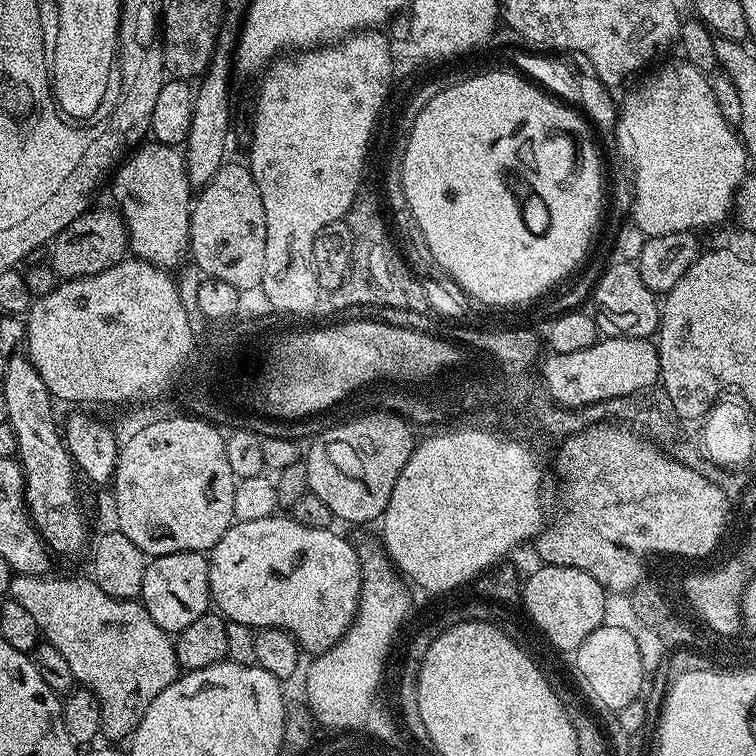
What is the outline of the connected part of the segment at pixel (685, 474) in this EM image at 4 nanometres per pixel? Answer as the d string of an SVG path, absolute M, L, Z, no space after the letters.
M592 424L589 428L576 430L571 435L563 437L562 445L557 450L556 468L560 472L568 472L564 476L564 509L556 516L556 521L549 523L539 536L535 537L536 552L541 556L544 564L557 564L558 566L570 566L582 570L586 574L590 574L590 578L594 578L604 587L605 593L614 591L630 591L635 589L641 583L642 577L645 575L641 564L636 564L636 560L632 560L632 552L636 552L636 556L640 556L640 552L652 553L660 551L679 552L683 558L708 558L713 555L712 552L716 548L716 543L720 537L725 535L722 528L724 521L725 491L719 488L714 482L703 477L696 469L692 469L688 465L684 465L682 461L675 460L667 451L659 452L650 441L644 436L639 436L636 432L631 432L628 428L623 428L620 424Z

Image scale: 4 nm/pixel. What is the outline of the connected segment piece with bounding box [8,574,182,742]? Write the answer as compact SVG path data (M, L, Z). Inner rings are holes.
M13 575L8 596L26 606L26 611L34 617L34 622L38 622L41 637L50 646L54 646L54 650L58 650L62 658L66 658L73 681L98 698L100 736L108 739L105 740L108 742L127 741L135 732L140 717L150 706L150 702L154 702L154 698L158 698L158 694L162 694L162 690L166 690L166 686L173 684L176 677L181 675L182 669L176 657L173 637L164 632L162 626L154 622L154 618L150 618L143 603L114 598L106 594L106 590L98 587L91 578L83 580L80 576L52 575Z

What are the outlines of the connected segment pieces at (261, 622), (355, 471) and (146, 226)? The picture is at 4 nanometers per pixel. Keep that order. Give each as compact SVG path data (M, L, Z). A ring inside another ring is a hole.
M273 514L266 518L254 518L254 522L236 520L228 527L226 534L218 538L218 542L207 553L208 569L210 570L210 594L211 603L215 611L223 616L225 620L233 624L244 624L250 629L259 630L261 628L280 628L283 632L288 632L299 642L301 649L305 653L321 653L330 650L346 634L346 630L351 626L352 619L356 617L356 611L360 605L360 558L361 553L356 552L356 548L344 536L339 536L331 527L324 529L312 529L310 526L300 525L288 514Z
M368 412L365 416L356 416L353 420L348 420L345 424L336 424L333 428L328 428L309 448L306 448L306 459L303 461L306 466L306 474L308 475L308 491L322 498L326 502L333 517L337 521L345 520L348 524L368 524L371 520L379 521L384 515L386 506L390 502L390 494L394 494L394 486L398 482L398 474L402 474L402 470L406 466L406 462L412 456L412 449L418 443L417 437L412 437L412 428L400 416L395 416L392 412Z
M158 144L144 148L120 174L118 184L110 184L110 196L118 196L122 207L119 213L127 226L131 253L165 270L172 269L182 258L190 238L192 187L188 180L183 153L173 145Z

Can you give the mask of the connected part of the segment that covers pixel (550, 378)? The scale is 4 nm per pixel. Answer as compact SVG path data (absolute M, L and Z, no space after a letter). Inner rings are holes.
M625 336L597 339L586 350L574 350L574 354L552 352L543 357L538 368L538 380L544 383L544 392L567 410L584 408L599 400L616 401L620 397L647 393L647 388L657 387L659 378L660 359L655 343L651 339Z

